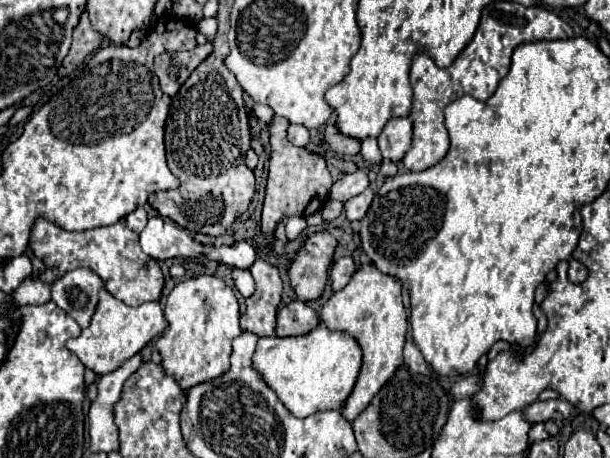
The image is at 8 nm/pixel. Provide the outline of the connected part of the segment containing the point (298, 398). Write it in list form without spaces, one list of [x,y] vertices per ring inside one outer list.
[[[323,323],[301,337],[259,337],[255,355],[253,355],[253,367],[261,375],[261,379],[277,393],[281,403],[295,415],[295,417],[309,417],[317,411],[327,411],[327,409],[341,409],[349,393],[353,391],[357,373],[361,369],[361,347],[359,343],[343,333],[343,331],[329,331],[323,327]]]

